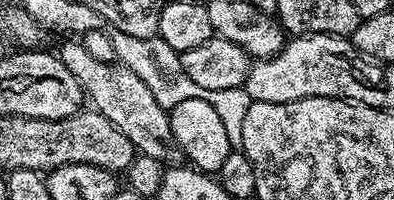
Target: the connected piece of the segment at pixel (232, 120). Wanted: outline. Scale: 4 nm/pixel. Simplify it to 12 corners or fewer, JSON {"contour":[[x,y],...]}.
{"contour":[[108,30],[115,55],[165,110],[207,99],[237,147],[250,100],[207,90],[161,37]]}

